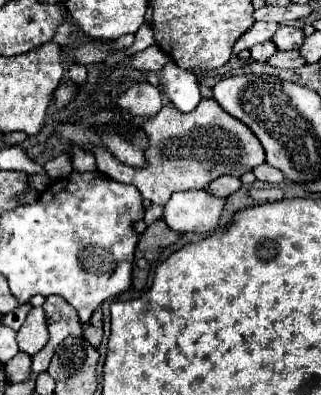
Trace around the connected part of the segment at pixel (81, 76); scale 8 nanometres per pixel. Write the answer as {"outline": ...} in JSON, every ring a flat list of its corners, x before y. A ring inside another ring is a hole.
{"outline":[[74,63,74,65,70,65,70,69,68,69,68,75,70,75,70,81,72,81,72,83,76,83,76,85,82,85,82,83,86,81,86,67,84,67,84,65,78,65,78,63]]}

